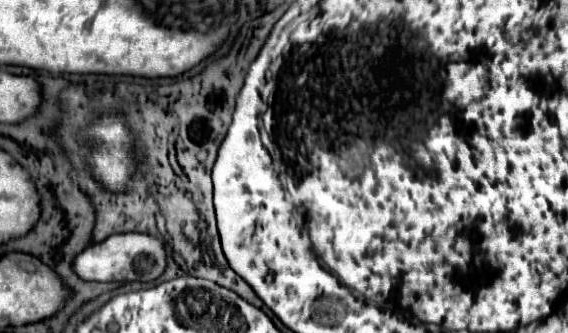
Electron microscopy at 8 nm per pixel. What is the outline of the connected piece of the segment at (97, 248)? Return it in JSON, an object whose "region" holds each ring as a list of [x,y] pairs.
{"region":[[[114,234],[104,242],[96,242],[88,246],[82,254],[76,256],[74,270],[82,280],[96,282],[152,282],[166,270],[166,248],[162,248],[162,240],[150,234]]]}

